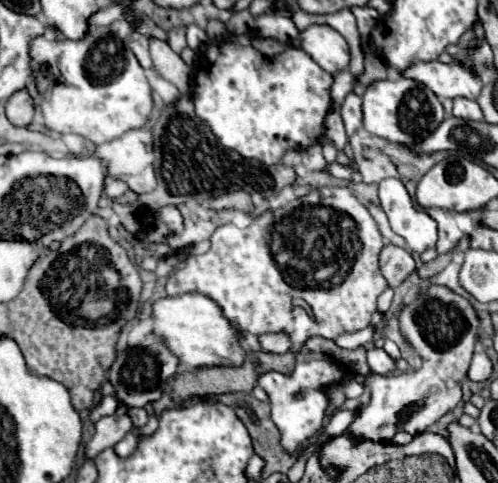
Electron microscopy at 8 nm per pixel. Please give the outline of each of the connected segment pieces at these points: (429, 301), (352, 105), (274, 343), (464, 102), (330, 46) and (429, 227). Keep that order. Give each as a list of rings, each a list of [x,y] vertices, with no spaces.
[[[430,287],[428,297],[418,297],[402,309],[400,329],[422,359],[422,369],[398,377],[368,377],[372,397],[368,407],[344,431],[350,437],[390,441],[396,431],[408,431],[412,435],[422,433],[462,399],[460,381],[466,379],[478,335],[478,317],[472,305],[446,287]]]
[[[348,93],[342,103],[342,121],[346,133],[352,135],[362,127],[362,97],[356,93]]]
[[[282,331],[282,333],[262,335],[262,337],[260,337],[260,345],[262,345],[262,349],[268,351],[268,353],[286,353],[286,351],[290,351],[292,341],[290,341],[290,335]]]
[[[454,99],[454,117],[460,117],[460,119],[472,119],[472,121],[482,121],[482,111],[478,109],[478,103],[476,101],[470,101],[470,99]]]
[[[312,25],[300,33],[300,47],[330,75],[346,71],[350,65],[346,39],[328,25]]]
[[[384,179],[380,183],[380,205],[390,221],[394,233],[402,235],[408,247],[422,253],[436,243],[436,223],[426,211],[414,207],[406,187],[398,179]]]

